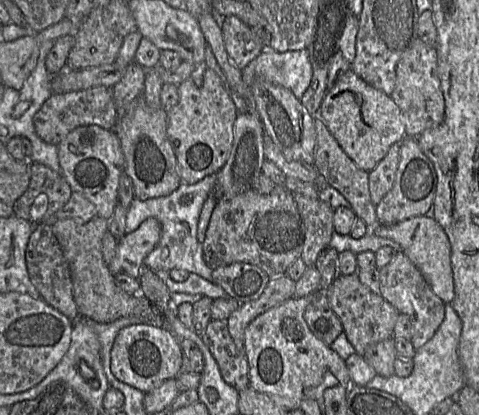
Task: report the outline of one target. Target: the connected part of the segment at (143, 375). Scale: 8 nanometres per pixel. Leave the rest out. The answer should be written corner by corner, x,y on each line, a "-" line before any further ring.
152,324
127,326
117,334
110,358
113,375
121,382
143,393
160,386
165,380
176,378
182,370
180,340
167,328

